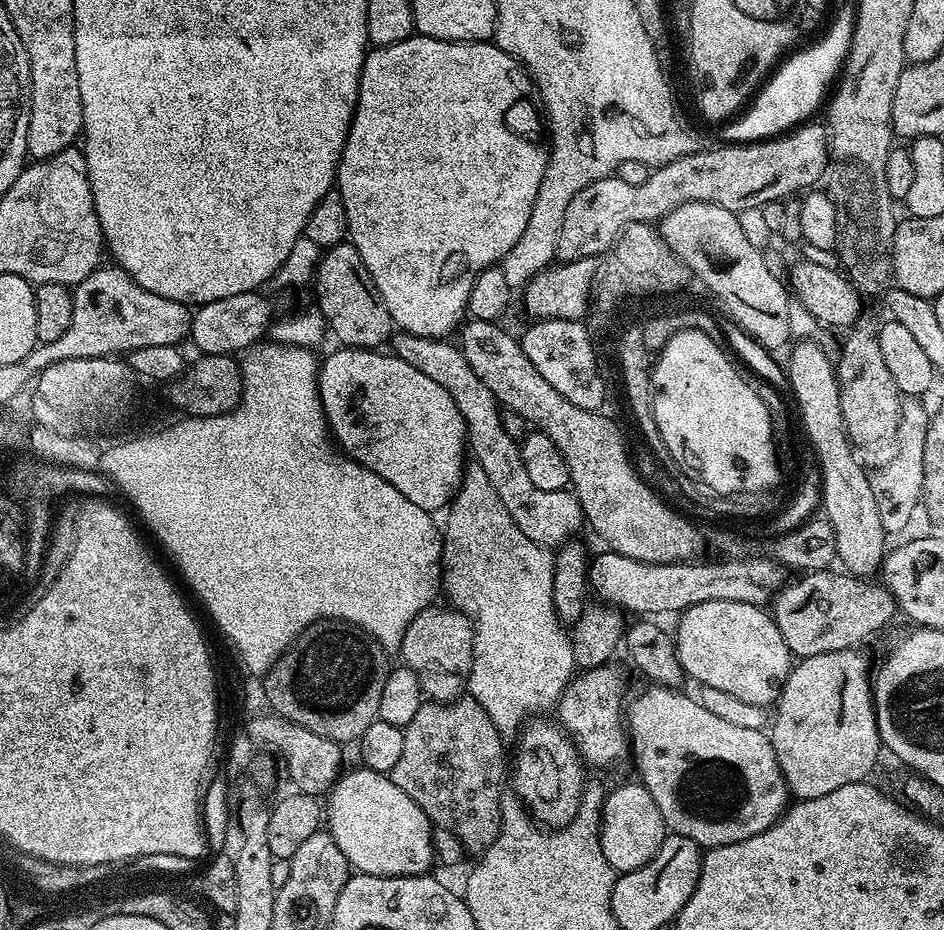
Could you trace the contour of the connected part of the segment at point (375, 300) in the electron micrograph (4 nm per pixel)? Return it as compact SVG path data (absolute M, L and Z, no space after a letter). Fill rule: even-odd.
M351 242L335 244L321 255L315 280L315 307L323 316L327 331L331 335L333 332L341 345L376 350L389 343L394 332L390 310L386 310L382 302L378 286L374 286L374 278L370 278L370 270L366 270L366 262L362 262L362 254L358 254Z

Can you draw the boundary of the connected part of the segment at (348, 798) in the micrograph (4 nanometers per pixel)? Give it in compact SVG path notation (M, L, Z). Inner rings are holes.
M356 766L353 772L345 771L340 779L332 785L331 792L326 796L326 828L331 832L334 842L338 846L338 850L342 850L342 854L346 854L349 865L357 873L366 876L423 876L429 871L428 863L433 863L434 853L432 851L432 829L434 825L428 819L428 815L422 810L422 806L418 806L418 802L414 802L414 798L410 798L410 794L406 794L406 790L398 790L398 786L394 786L391 775L375 772L363 766Z

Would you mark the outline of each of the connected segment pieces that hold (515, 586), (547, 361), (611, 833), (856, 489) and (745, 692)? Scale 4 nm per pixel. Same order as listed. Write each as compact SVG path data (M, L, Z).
M475 462L465 463L464 477L446 515L442 520L442 592L448 595L447 603L472 622L472 669L466 677L466 688L472 699L490 714L490 722L494 722L501 737L515 737L526 721L539 713L539 708L551 709L559 701L578 668L571 639L556 617L552 601L556 558L553 549L530 542L518 530L506 506L502 506L498 490L490 486L486 470Z
M546 319L532 324L521 334L519 341L523 353L537 367L538 374L574 406L601 411L606 398L598 376L598 355L587 325L568 319Z
M620 784L605 795L604 806L600 809L600 845L613 872L623 874L646 866L646 862L658 854L665 835L662 814L644 784Z
M804 338L791 345L792 353L786 361L786 380L792 384L792 396L800 407L800 420L804 423L804 432L808 435L811 451L816 454L816 461L820 463L820 502L823 515L830 522L836 538L836 558L842 565L843 571L849 576L872 578L881 571L886 547L884 539L886 533L882 526L882 518L878 514L878 502L874 502L874 490L869 473L864 473L862 465L856 461L857 449L848 439L848 431L842 418L842 406L840 405L840 383L836 380L836 364L824 353L820 344L815 344L815 339Z
M702 602L686 609L679 617L680 625L674 628L676 653L685 673L703 686L726 690L747 704L775 705L784 689L790 671L790 653L775 620L761 605L746 602Z

